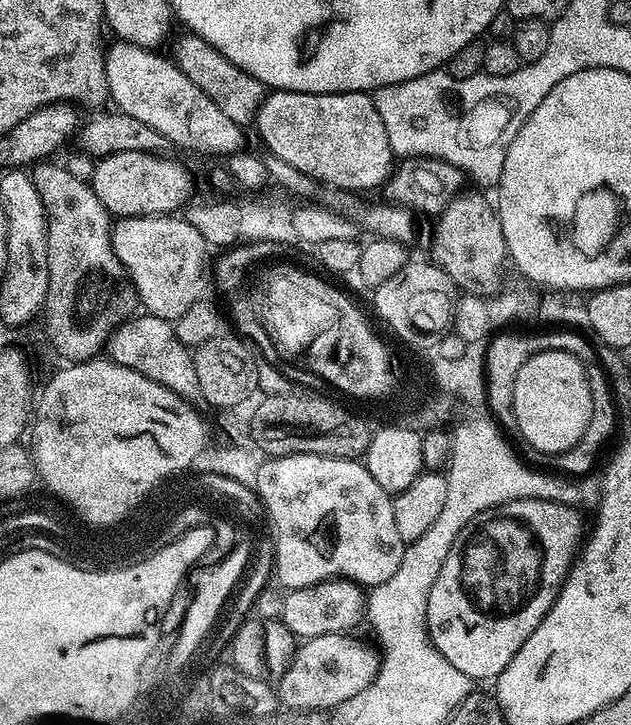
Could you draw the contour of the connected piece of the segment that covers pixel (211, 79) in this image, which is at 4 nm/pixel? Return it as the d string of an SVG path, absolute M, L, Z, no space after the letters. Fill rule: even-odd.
M184 34L184 37L176 44L174 60L187 77L231 121L239 125L247 124L246 122L250 124L255 121L257 110L263 104L266 95L264 85L258 82L253 75L246 74L244 70L230 62L228 58L218 54L218 50L214 50L214 46L210 46L210 42L206 42L201 36Z

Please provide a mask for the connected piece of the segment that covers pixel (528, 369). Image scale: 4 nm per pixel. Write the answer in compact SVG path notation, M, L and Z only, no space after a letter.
M547 350L530 356L518 371L514 379L513 410L516 419L515 431L532 448L541 448L544 452L559 454L569 448L580 437L580 432L586 430L588 413L590 411L590 393L586 374L581 368L578 358L574 358L566 350Z

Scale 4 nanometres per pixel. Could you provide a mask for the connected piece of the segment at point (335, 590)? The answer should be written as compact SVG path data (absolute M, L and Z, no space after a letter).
M333 578L314 586L293 588L284 592L284 605L279 619L292 631L293 636L313 640L322 634L351 633L366 616L366 592L355 580Z

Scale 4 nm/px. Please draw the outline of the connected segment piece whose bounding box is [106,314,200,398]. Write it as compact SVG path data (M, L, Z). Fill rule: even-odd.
M137 314L108 337L106 352L115 364L138 370L138 374L166 386L166 390L174 390L174 394L185 398L200 396L192 352L176 336L175 327L169 321L157 316Z

